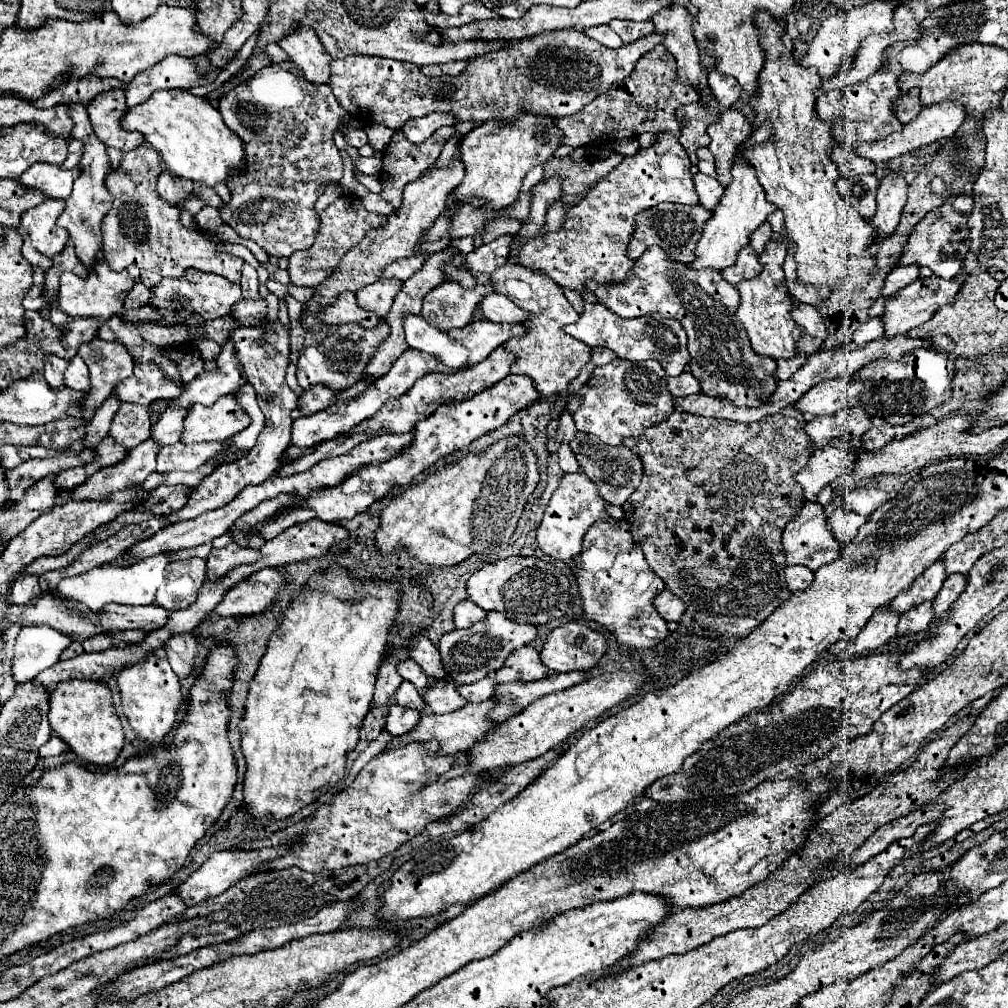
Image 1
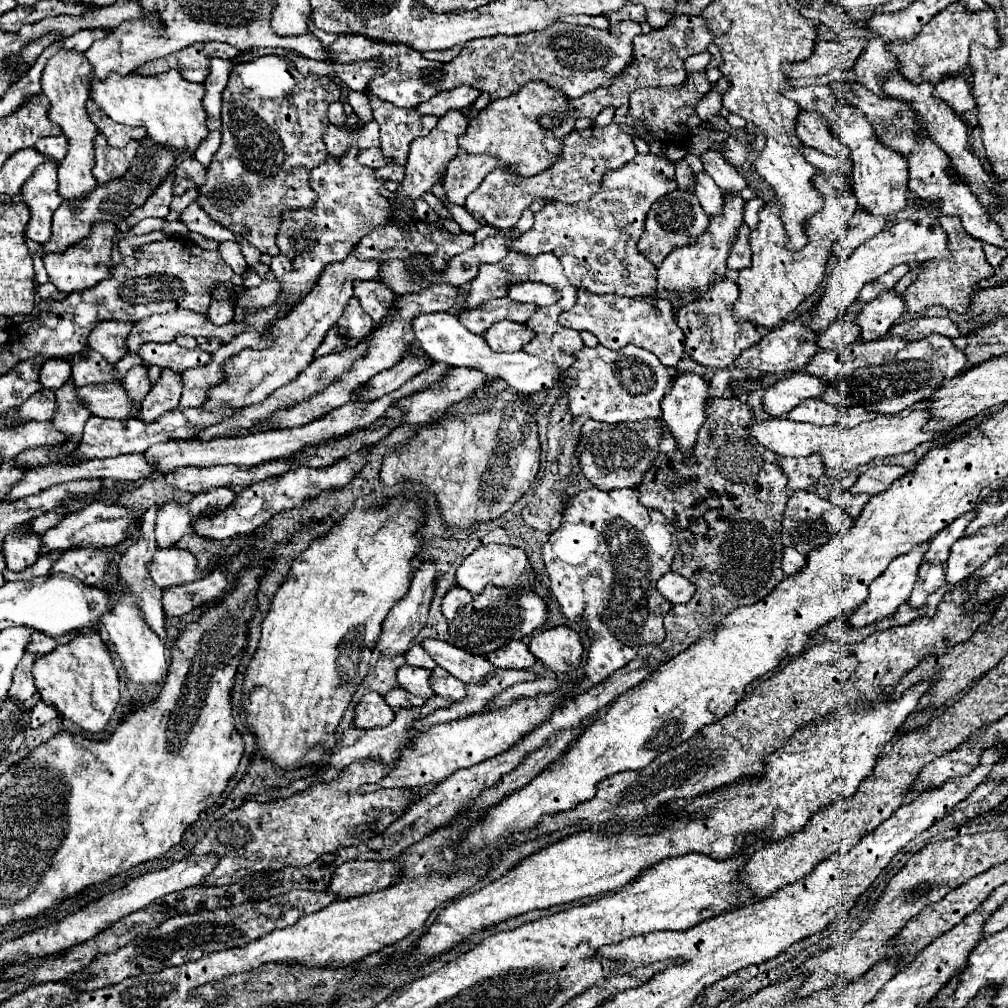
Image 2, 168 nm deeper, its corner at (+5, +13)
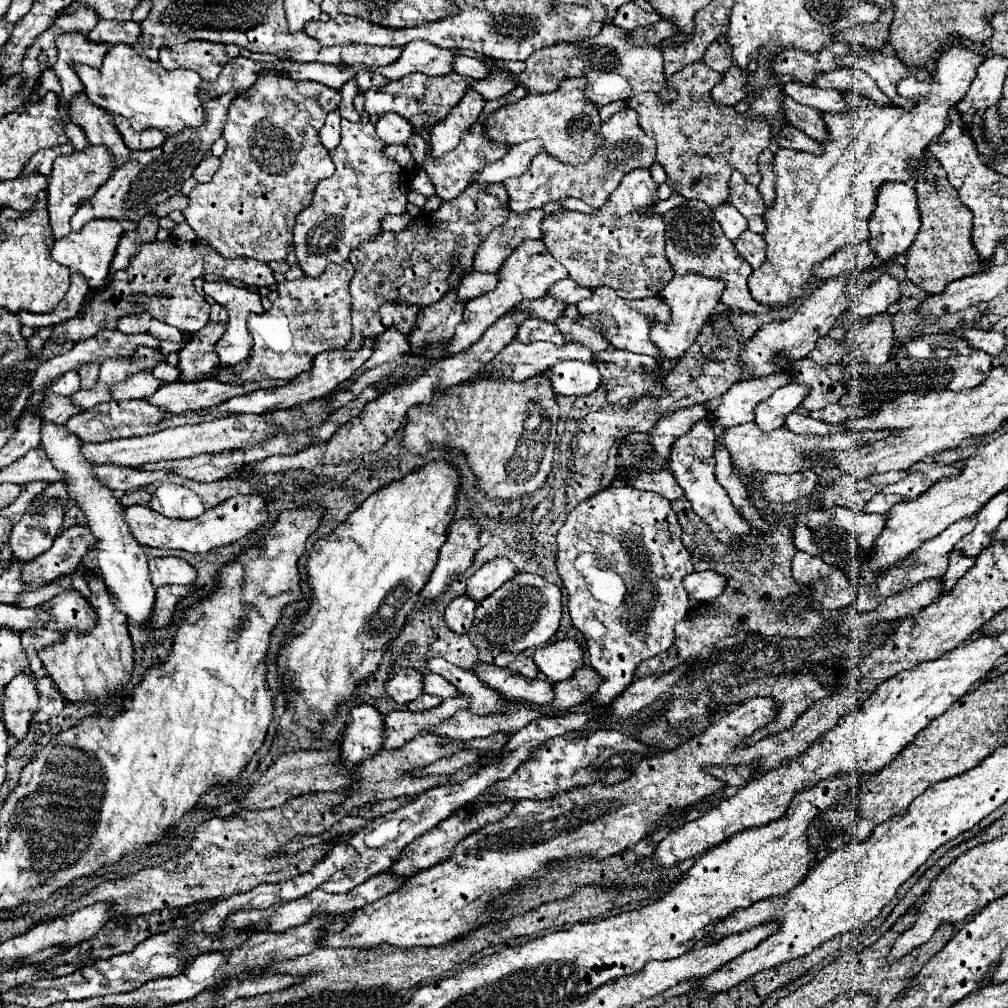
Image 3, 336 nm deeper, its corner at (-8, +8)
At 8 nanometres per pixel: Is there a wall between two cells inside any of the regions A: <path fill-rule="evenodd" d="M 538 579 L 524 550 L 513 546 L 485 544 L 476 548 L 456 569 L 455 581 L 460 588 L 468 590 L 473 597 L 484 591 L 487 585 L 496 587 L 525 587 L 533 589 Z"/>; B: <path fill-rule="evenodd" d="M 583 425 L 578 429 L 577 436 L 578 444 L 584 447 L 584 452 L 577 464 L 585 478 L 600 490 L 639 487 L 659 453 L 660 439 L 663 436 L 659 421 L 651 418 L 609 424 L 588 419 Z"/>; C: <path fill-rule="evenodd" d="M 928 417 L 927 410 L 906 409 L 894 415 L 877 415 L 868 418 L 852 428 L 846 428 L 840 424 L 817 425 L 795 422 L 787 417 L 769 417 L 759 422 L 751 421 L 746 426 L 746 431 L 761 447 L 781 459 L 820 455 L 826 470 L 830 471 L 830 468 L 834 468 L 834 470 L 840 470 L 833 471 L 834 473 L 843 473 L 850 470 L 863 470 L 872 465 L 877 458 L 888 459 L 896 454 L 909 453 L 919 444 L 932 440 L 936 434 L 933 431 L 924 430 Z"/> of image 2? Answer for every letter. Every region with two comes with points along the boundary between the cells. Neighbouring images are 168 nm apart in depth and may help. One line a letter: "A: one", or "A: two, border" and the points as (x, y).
A: one
B: one
C: one

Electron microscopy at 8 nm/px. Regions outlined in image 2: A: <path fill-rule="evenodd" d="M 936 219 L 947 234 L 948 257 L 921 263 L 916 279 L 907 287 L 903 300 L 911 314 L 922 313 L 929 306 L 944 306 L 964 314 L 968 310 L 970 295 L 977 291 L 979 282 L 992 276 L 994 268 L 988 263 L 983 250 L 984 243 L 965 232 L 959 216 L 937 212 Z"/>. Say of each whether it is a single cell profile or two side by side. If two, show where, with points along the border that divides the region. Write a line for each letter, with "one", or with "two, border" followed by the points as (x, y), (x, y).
A: one

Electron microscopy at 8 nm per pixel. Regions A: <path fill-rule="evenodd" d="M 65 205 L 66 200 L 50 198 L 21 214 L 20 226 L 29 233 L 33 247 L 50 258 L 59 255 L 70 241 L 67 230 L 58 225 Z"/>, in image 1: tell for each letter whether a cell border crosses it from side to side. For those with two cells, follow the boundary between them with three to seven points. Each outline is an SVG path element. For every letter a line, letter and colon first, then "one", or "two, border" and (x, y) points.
A: one

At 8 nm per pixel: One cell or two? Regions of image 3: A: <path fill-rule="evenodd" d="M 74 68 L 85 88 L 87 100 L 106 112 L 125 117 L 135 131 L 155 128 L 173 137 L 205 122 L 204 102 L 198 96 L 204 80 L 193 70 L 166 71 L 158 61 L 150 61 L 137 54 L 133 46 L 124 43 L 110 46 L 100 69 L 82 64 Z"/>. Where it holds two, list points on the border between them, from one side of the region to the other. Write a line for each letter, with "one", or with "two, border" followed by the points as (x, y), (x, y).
A: one

